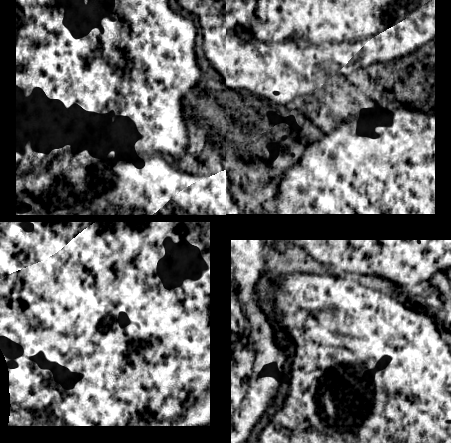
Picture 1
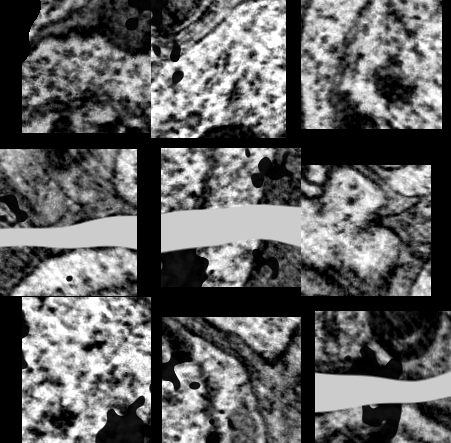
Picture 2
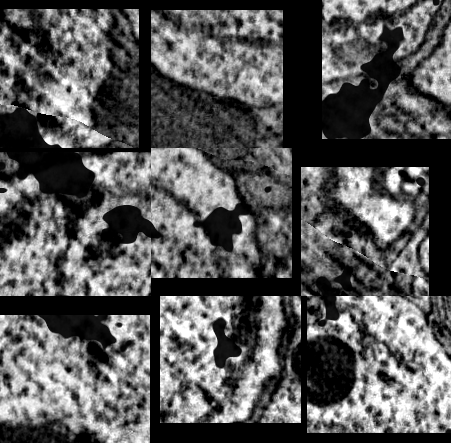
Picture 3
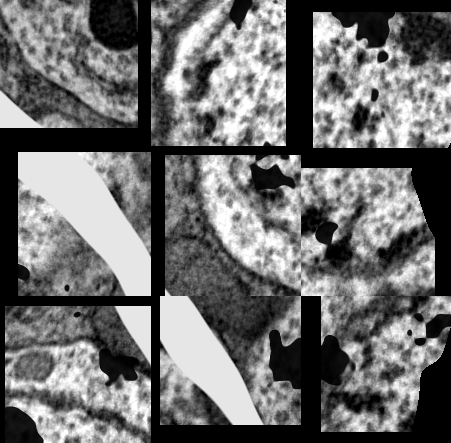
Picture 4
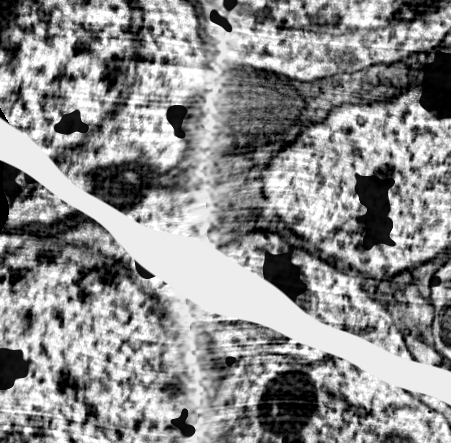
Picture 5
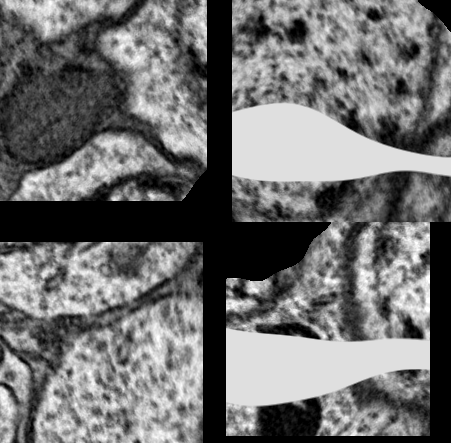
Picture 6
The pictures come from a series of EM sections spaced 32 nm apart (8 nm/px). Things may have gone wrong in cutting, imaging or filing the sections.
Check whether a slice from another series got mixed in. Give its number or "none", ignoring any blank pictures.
none

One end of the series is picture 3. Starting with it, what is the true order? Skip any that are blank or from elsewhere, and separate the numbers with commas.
3, 2, 4, 1, 6, 5

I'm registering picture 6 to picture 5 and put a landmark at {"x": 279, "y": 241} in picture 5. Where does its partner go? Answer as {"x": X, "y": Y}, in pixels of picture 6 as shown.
{"x": 167, "y": 277}

